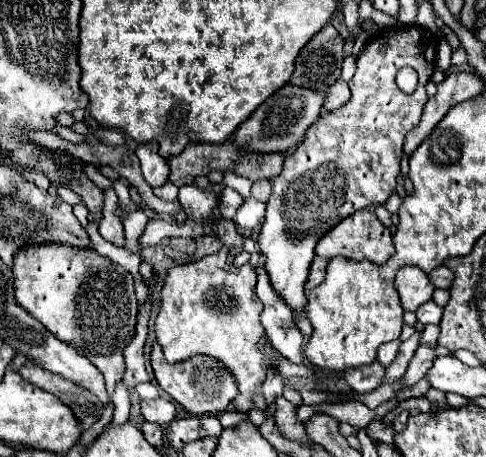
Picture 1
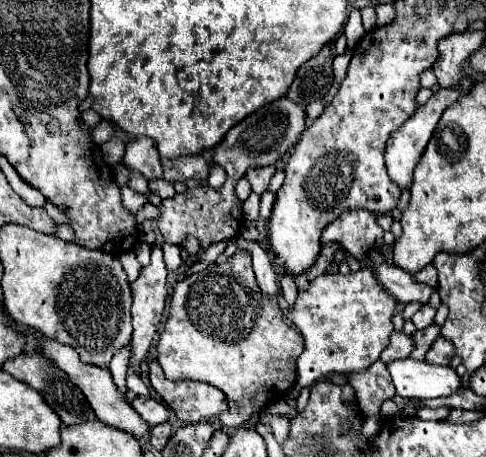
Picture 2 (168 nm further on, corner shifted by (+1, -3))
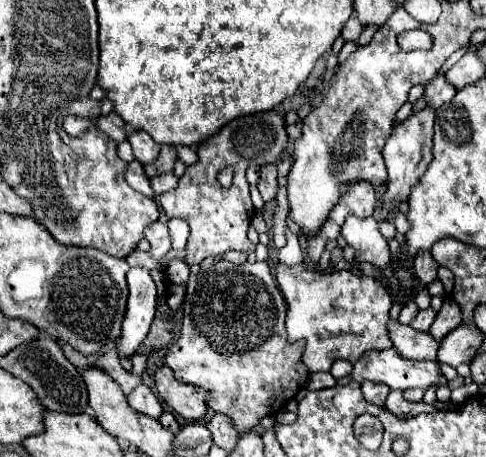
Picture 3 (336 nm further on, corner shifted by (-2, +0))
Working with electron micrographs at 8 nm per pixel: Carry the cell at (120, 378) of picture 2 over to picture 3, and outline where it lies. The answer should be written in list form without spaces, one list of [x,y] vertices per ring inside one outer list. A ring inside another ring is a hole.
[[[131,268],[127,272],[129,282],[129,302],[123,320],[123,332],[117,346],[119,358],[135,354],[137,348],[149,334],[149,326],[155,316],[155,296],[157,288],[147,268]]]

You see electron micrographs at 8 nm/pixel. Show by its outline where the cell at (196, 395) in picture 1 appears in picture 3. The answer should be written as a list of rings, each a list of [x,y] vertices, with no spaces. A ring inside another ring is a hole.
[[[161,366],[155,372],[155,386],[159,396],[177,412],[181,414],[185,420],[191,422],[199,422],[205,412],[207,412],[207,398],[209,392],[199,388],[199,386],[191,386],[191,384],[179,384],[171,372],[171,368]]]

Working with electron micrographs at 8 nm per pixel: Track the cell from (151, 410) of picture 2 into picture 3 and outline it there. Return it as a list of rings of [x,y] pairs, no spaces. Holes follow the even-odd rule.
[[[139,384],[129,396],[129,406],[141,414],[147,414],[151,418],[159,418],[163,414],[163,406],[161,402],[157,400],[157,396],[145,386],[145,384]]]

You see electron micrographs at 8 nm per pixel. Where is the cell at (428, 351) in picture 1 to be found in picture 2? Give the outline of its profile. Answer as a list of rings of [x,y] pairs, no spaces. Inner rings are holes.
[[[438,337],[430,347],[430,351],[426,353],[426,361],[434,365],[450,365],[452,357],[454,357],[454,347],[452,343],[448,343],[448,339],[442,337]]]

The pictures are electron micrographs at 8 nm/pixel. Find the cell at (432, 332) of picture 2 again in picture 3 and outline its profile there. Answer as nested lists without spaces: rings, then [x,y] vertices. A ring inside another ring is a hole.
[[[445,300],[443,306],[441,306],[441,310],[439,310],[437,316],[435,316],[433,326],[429,328],[429,334],[431,334],[437,342],[441,342],[443,336],[449,334],[449,332],[451,332],[453,328],[457,328],[459,324],[461,324],[461,310],[459,310],[459,306],[457,306],[453,300]]]

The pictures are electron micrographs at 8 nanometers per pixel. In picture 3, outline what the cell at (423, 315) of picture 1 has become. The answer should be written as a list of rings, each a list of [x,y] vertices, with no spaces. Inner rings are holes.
[[[427,308],[427,310],[419,310],[419,314],[411,320],[411,326],[415,330],[421,330],[421,332],[427,332],[429,326],[433,324],[435,320],[435,310],[433,308]]]

